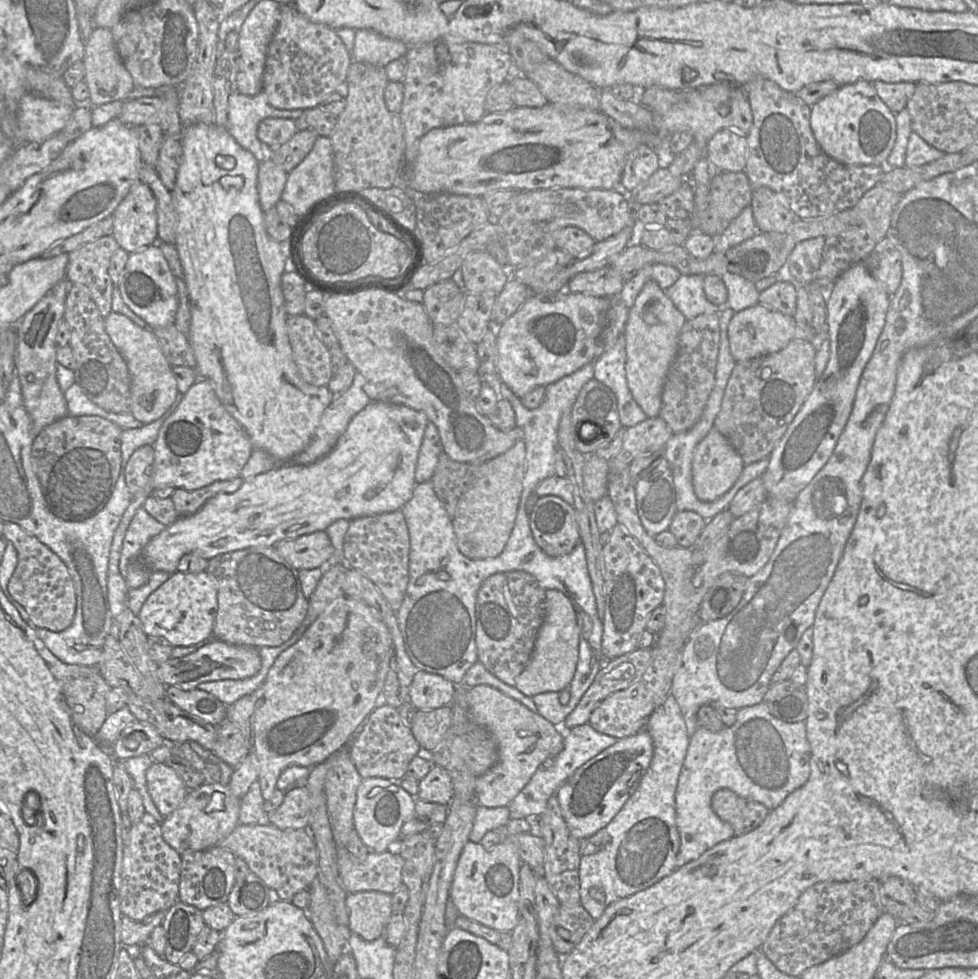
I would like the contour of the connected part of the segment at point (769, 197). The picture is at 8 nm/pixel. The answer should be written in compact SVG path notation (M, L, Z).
M756 187L750 206L759 232L786 232L796 220L780 196L768 187Z

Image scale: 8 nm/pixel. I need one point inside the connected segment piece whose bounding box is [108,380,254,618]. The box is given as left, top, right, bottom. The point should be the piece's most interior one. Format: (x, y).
(200, 443)

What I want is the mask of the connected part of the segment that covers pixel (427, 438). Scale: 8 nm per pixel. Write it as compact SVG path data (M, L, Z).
M429 421L424 432L416 465L415 481L418 484L429 482L432 479L442 451L439 432L436 426Z

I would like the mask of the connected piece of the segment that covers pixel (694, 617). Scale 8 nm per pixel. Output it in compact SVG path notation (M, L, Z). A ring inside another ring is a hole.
M609 461L609 467L608 496L614 505L617 522L625 527L653 559L665 581L665 621L652 646L649 666L637 682L611 693L602 700L594 708L588 721L596 731L621 739L643 730L651 714L670 694L682 649L692 631L702 622L699 618L699 608L707 590L724 573L738 572L750 578L766 565L787 523L794 502L768 497L751 511L735 518L727 530L708 546L700 550L680 546L666 548L658 544L641 523L629 465Z

